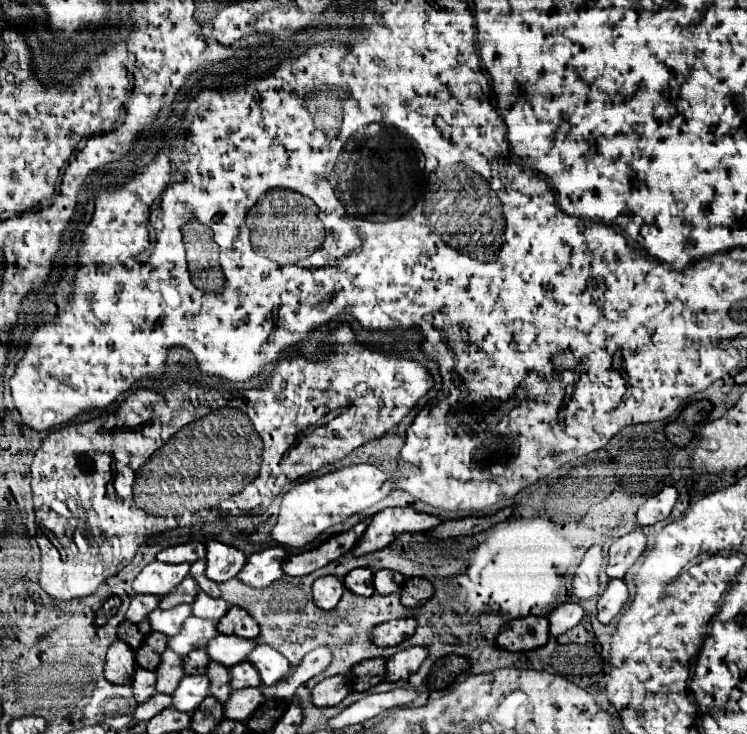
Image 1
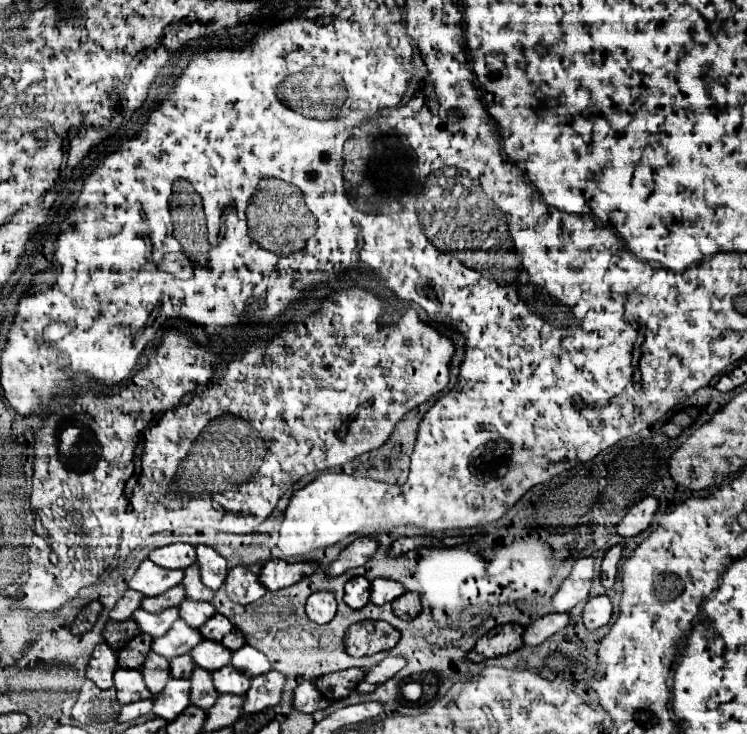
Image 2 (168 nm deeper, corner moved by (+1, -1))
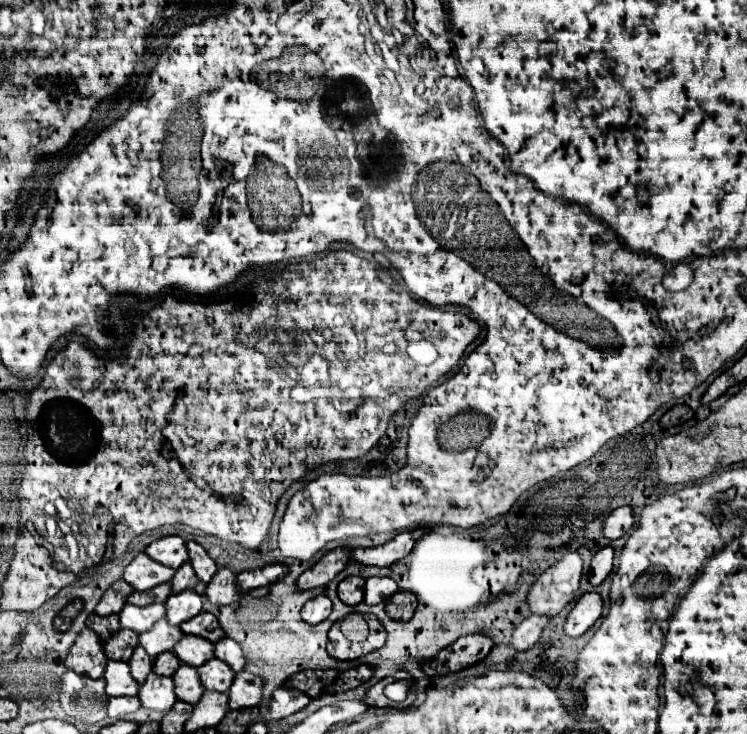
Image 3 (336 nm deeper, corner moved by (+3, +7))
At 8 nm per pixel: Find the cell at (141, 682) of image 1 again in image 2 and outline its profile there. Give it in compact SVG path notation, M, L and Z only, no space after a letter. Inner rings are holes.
M118 668L116 676L114 676L114 688L118 692L118 700L122 704L130 704L136 700L144 700L150 694L150 690L146 688L146 682L140 674L140 670L126 670L126 668Z

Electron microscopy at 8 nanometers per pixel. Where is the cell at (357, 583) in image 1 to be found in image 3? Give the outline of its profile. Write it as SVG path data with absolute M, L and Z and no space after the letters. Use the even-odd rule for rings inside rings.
M350 576L338 584L338 596L344 604L356 606L364 598L364 578L362 576Z

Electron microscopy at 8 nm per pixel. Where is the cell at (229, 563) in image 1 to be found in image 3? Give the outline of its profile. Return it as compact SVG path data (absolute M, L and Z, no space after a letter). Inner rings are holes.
M188 542L186 548L188 548L190 562L192 562L194 570L196 570L196 576L198 576L202 582L210 582L210 578L212 578L212 576L216 574L216 570L218 570L218 566L214 564L214 560L212 560L212 558L206 554L206 550L204 550L200 544L196 544L196 542Z

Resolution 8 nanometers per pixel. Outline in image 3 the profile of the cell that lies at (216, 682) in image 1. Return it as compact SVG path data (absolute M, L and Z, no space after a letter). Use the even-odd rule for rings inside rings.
M182 664L178 672L172 676L172 680L174 680L174 694L178 696L178 700L188 704L196 704L200 700L204 688L202 688L202 682L198 680L196 668Z

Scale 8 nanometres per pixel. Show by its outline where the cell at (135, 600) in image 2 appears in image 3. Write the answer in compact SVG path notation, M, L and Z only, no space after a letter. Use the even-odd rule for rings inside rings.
M116 580L102 596L102 600L96 604L94 612L98 616L110 616L110 614L118 614L122 610L122 606L126 604L126 598L134 592L134 588L130 588L130 584L126 584L124 580Z

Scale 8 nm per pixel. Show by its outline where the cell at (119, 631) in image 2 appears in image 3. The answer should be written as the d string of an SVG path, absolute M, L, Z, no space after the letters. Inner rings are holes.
M90 614L88 620L86 620L86 626L92 630L92 632L98 632L100 640L104 642L106 638L110 638L114 632L120 630L120 622L118 622L118 616L108 616L108 618L100 618L98 614Z

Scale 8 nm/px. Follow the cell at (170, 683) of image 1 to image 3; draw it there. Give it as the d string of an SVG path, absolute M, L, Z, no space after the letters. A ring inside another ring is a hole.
M136 646L132 658L128 660L128 666L130 666L132 678L138 684L142 684L142 680L146 680L146 676L152 672L152 658L146 654L146 650L142 646Z

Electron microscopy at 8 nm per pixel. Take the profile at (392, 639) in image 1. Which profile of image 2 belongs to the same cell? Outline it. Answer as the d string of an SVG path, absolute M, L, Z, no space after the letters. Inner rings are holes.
M360 622L346 632L344 644L350 656L372 656L394 648L398 640L400 632L388 622Z

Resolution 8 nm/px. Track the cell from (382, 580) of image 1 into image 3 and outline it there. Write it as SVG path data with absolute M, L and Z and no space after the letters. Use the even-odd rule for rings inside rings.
M368 578L364 586L364 602L366 604L380 604L386 602L392 594L398 592L398 586L390 578Z

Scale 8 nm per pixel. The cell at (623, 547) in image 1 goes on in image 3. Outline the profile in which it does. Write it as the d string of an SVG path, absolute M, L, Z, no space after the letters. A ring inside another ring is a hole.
M602 548L596 552L590 564L590 584L598 586L602 580L612 572L612 562L614 562L614 550L612 548Z

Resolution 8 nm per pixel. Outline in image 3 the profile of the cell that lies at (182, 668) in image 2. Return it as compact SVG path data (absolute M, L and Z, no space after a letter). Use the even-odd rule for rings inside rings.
M162 652L162 656L154 658L154 672L160 676L174 676L174 672L178 670L180 662L172 652Z

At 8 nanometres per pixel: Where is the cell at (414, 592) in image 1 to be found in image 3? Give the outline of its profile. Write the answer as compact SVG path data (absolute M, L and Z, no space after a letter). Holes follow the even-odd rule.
M396 592L388 602L386 602L386 614L392 620L408 622L416 610L416 596L412 592Z

